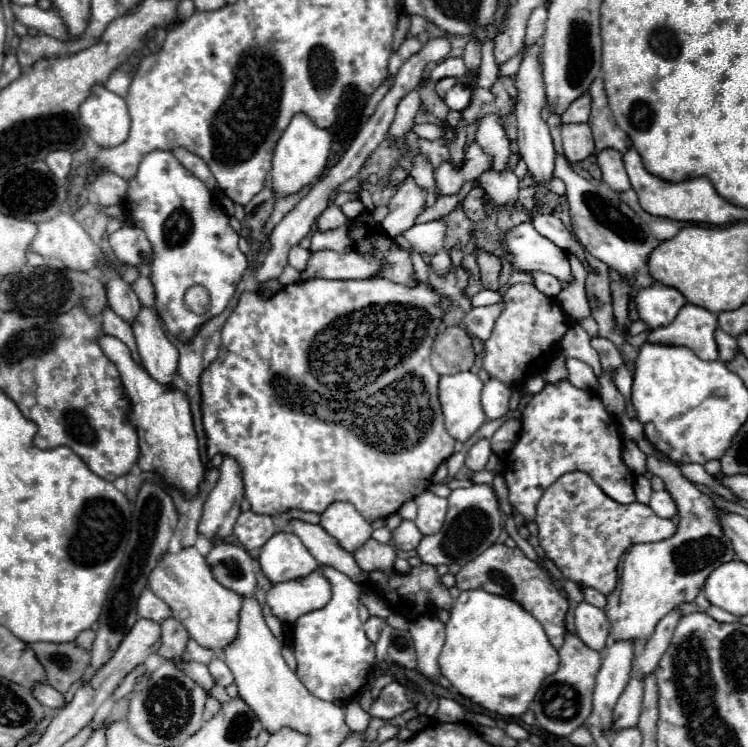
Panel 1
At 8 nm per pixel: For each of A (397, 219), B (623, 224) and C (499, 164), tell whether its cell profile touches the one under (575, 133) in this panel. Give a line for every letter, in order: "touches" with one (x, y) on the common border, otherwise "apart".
A: apart
B: touches (566, 160)
C: apart

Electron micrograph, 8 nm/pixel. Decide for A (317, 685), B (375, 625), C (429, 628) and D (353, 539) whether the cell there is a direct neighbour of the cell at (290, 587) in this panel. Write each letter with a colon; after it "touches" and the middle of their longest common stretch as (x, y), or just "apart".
A: touches (326, 602)
B: apart
C: apart
D: apart

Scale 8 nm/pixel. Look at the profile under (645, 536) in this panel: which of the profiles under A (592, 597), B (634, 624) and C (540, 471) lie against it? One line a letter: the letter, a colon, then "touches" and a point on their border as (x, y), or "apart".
A: touches (593, 588)
B: touches (628, 549)
C: touches (595, 484)

